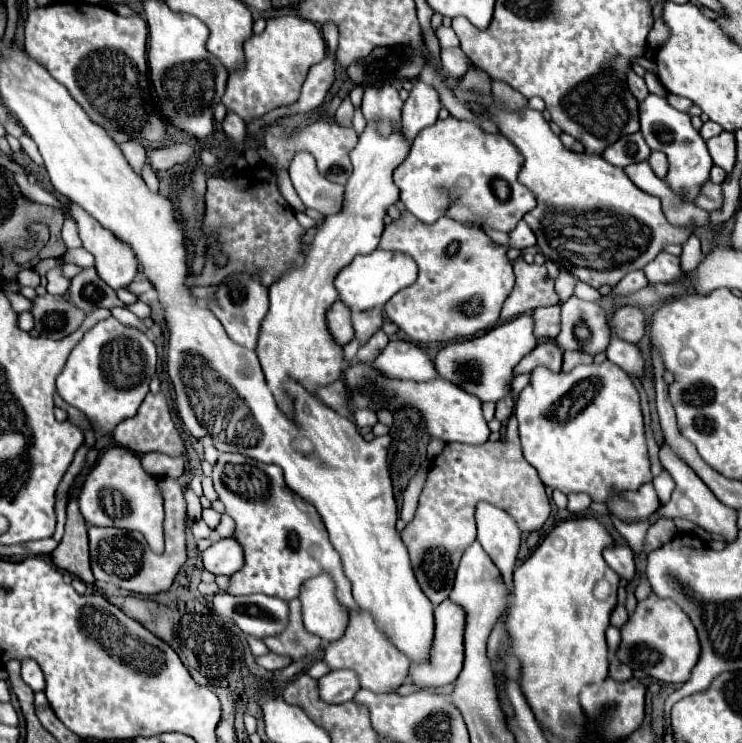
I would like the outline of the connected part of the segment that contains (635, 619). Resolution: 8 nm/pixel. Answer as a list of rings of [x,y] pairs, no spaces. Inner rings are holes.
[[[649,593],[643,601],[637,601],[635,611],[621,627],[621,643],[615,651],[615,657],[633,671],[645,669],[649,677],[661,683],[685,683],[697,663],[699,641],[691,619],[675,601]]]

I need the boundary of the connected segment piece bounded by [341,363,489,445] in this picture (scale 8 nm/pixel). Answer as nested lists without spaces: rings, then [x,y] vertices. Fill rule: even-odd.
[[[357,363],[357,365],[345,367],[341,379],[349,395],[349,401],[347,401],[349,417],[359,409],[373,409],[373,411],[389,409],[393,413],[401,407],[413,407],[421,413],[427,433],[445,443],[457,441],[457,443],[479,445],[479,443],[485,443],[489,437],[489,427],[481,413],[481,401],[465,393],[461,387],[453,385],[451,381],[445,381],[443,377],[435,377],[433,381],[425,381],[425,383],[401,381],[401,379],[385,377],[371,363]]]

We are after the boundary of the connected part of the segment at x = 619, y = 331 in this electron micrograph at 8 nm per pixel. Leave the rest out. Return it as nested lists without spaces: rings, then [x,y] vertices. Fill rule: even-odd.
[[[621,307],[609,319],[611,333],[629,343],[637,343],[645,335],[645,325],[647,319],[637,307]]]

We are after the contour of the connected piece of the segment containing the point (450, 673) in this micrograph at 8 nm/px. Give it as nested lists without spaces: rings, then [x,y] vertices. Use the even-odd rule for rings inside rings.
[[[447,599],[435,607],[433,649],[429,651],[429,661],[423,661],[421,665],[411,665],[409,681],[413,685],[417,685],[419,689],[433,689],[433,687],[445,687],[457,679],[463,667],[463,625],[465,625],[465,613],[459,605]]]

